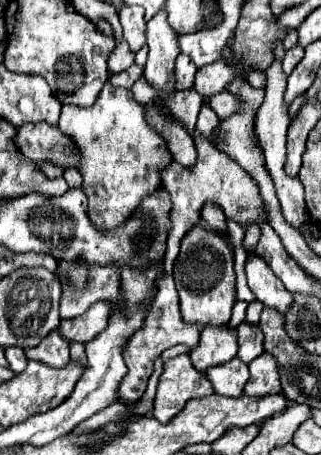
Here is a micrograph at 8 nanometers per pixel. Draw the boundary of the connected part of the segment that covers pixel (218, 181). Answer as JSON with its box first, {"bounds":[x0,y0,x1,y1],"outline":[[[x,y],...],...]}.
{"bounds":[160,131,268,275],"outline":[[[196,131],[196,149],[198,149],[198,161],[194,167],[184,167],[176,161],[170,161],[162,171],[160,171],[160,179],[162,185],[168,189],[168,193],[172,195],[172,233],[168,237],[168,249],[166,249],[166,257],[164,257],[164,273],[172,275],[172,265],[174,259],[178,257],[180,251],[180,241],[184,239],[184,235],[188,233],[188,229],[198,223],[200,219],[200,209],[206,201],[216,203],[224,209],[224,213],[236,221],[242,227],[248,227],[250,223],[262,223],[268,221],[266,217],[266,205],[264,199],[260,197],[260,187],[258,183],[236,163],[232,161],[228,155],[224,155],[222,151],[218,151],[206,137],[202,137]]]}

